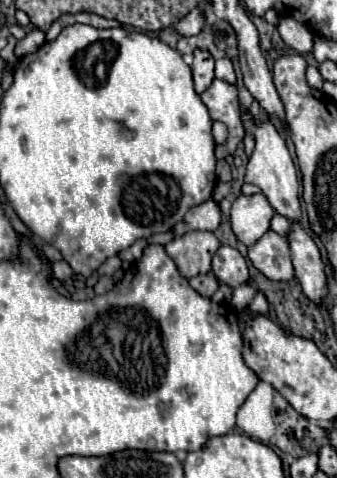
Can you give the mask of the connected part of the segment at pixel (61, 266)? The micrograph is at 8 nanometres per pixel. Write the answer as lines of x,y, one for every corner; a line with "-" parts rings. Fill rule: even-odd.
51,262
49,270
51,270
51,276
57,278
57,280
63,280
63,278
67,278
71,274
71,268
65,262

